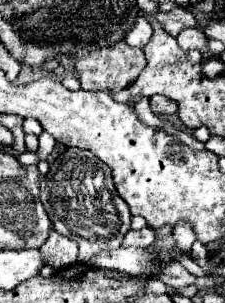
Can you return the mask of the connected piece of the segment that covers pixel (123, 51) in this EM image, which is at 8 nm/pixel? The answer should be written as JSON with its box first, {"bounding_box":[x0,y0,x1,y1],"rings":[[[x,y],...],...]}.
{"bounding_box":[69,42,145,90],"rings":[[[119,42],[107,48],[95,48],[89,52],[85,44],[79,46],[77,54],[69,56],[79,70],[79,82],[83,90],[121,90],[129,86],[139,72],[145,68],[145,54],[139,48],[131,48],[127,42]]]}

